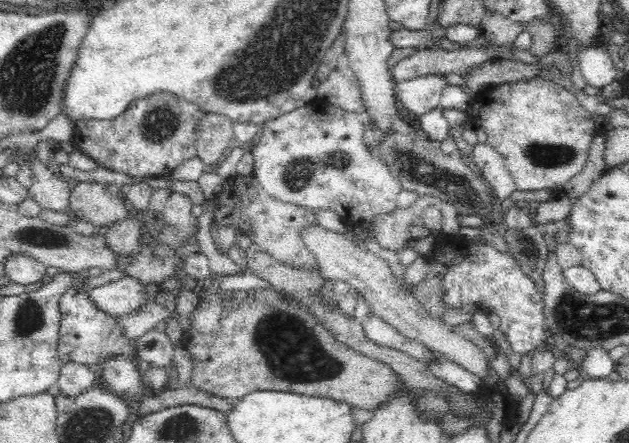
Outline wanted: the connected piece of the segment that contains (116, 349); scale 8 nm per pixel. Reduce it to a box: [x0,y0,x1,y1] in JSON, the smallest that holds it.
[57,284,131,387]

